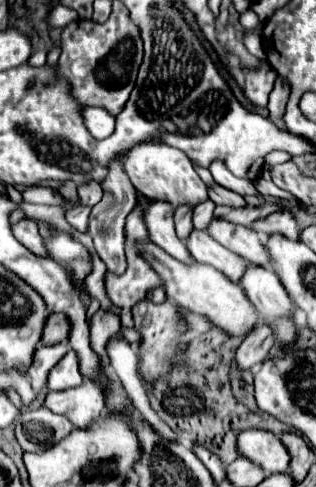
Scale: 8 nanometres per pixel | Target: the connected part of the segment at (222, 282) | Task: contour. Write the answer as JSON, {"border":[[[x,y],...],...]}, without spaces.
{"border":[[[149,240],[147,244],[141,244],[141,256],[145,256],[145,260],[153,264],[153,270],[157,272],[157,276],[161,276],[167,298],[175,300],[179,306],[191,312],[197,312],[197,314],[205,314],[207,318],[211,318],[215,326],[219,326],[231,336],[245,336],[255,326],[255,308],[253,304],[249,304],[241,286],[233,284],[229,278],[225,278],[215,268],[197,264],[197,262],[181,264],[177,258],[169,256],[163,248],[157,248],[157,244]]]}

